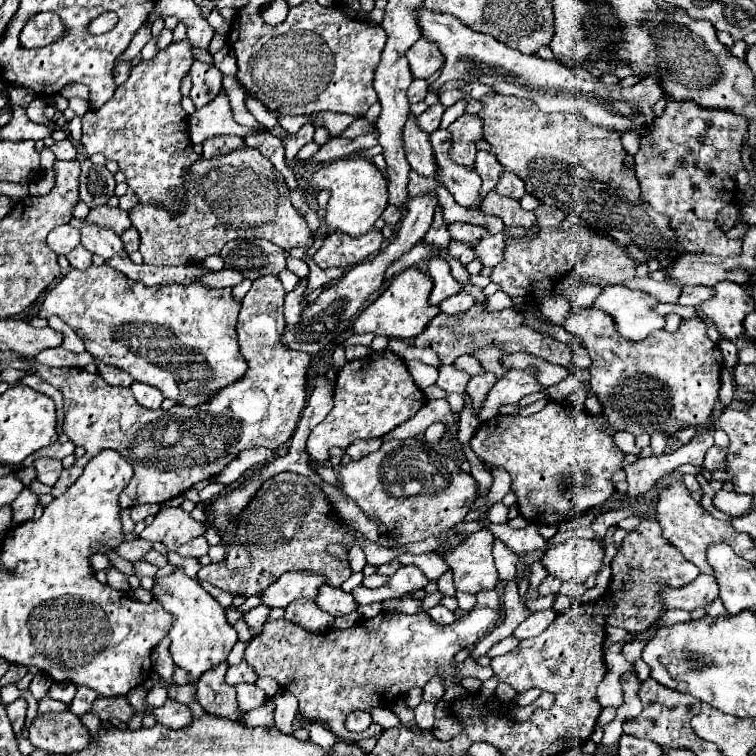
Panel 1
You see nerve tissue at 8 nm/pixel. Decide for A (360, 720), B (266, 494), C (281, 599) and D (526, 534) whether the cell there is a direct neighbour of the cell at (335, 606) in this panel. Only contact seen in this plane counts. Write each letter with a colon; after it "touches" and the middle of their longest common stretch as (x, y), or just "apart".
A: apart
B: touches (331, 585)
C: touches (317, 591)
D: apart

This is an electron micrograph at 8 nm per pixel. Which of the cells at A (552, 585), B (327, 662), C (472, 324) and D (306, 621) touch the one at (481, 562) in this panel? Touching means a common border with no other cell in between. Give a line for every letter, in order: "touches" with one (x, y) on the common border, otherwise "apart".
A: apart
B: touches (484, 589)
C: apart
D: apart

